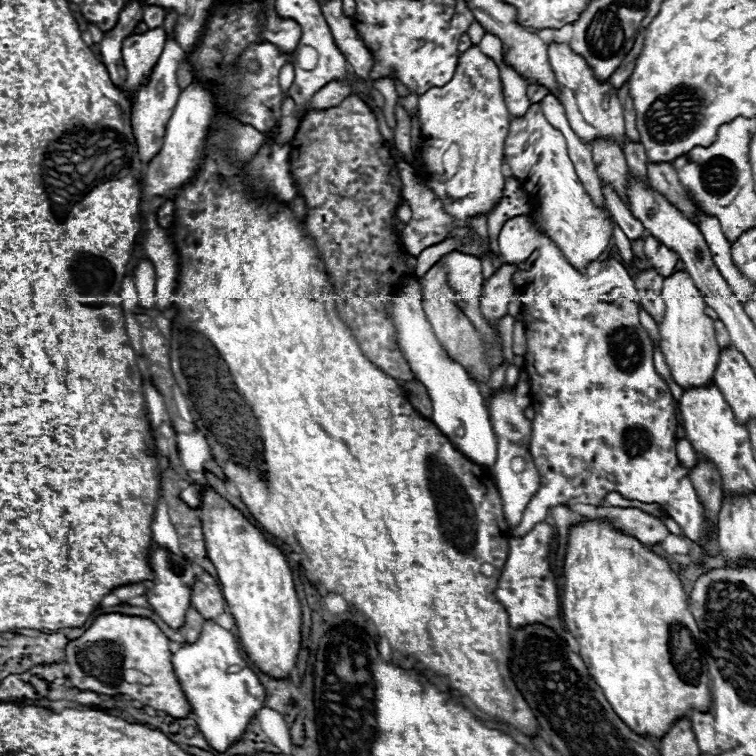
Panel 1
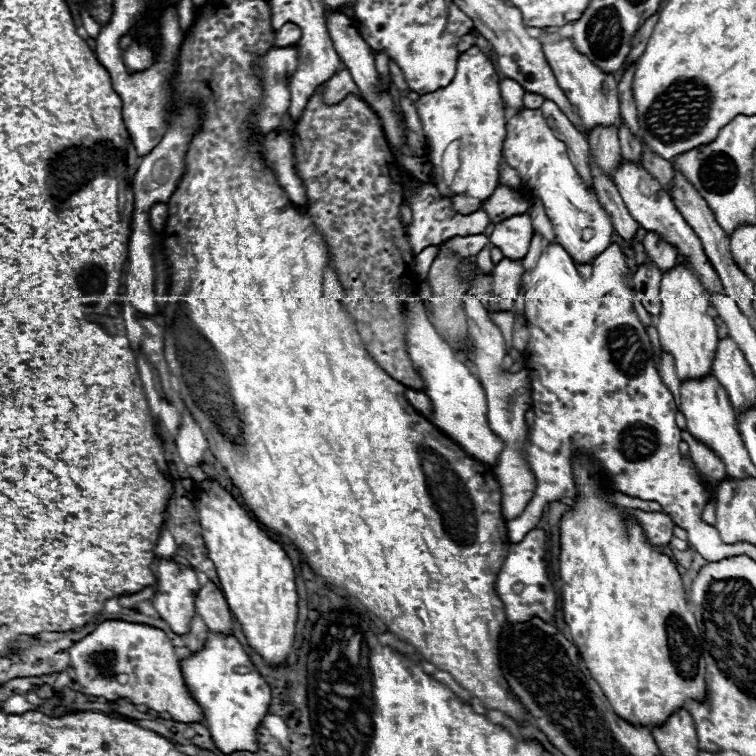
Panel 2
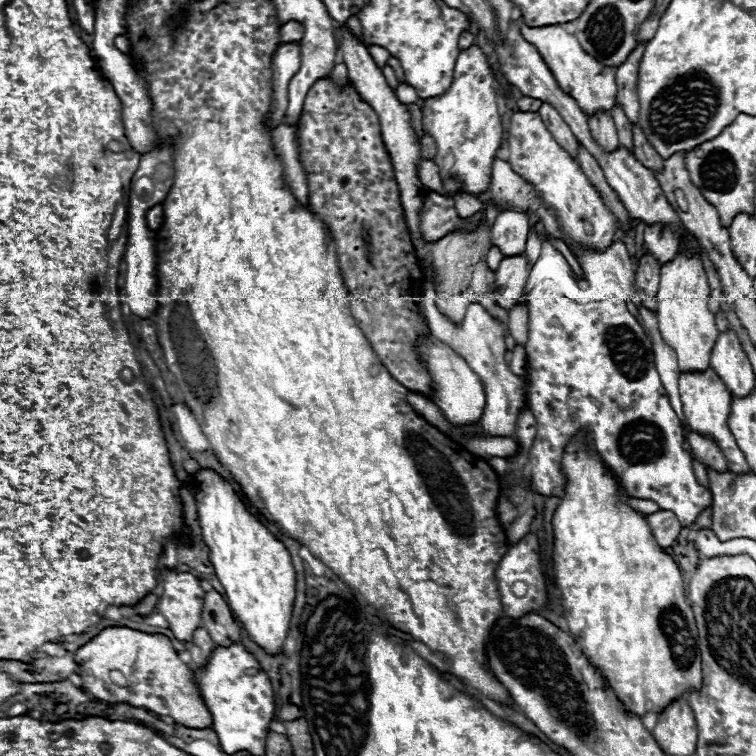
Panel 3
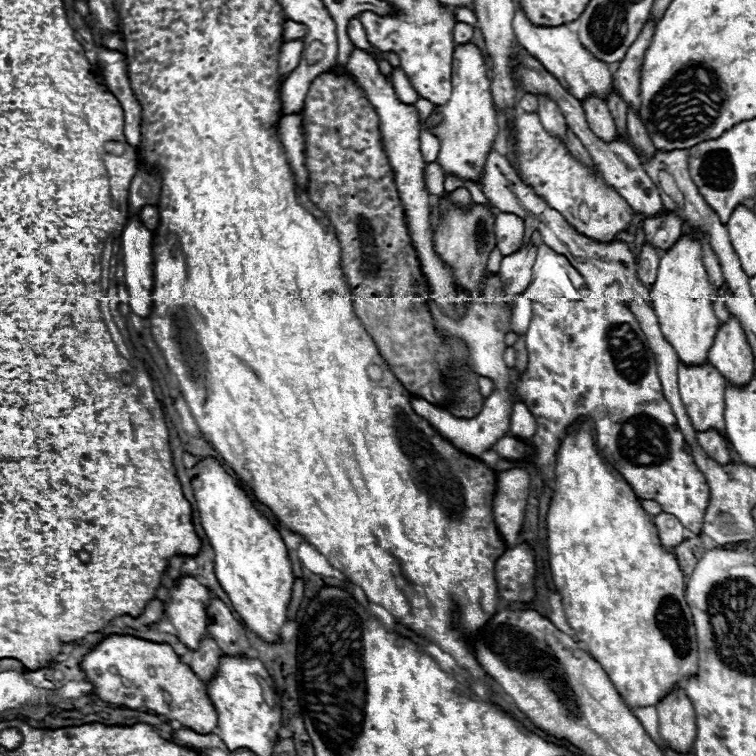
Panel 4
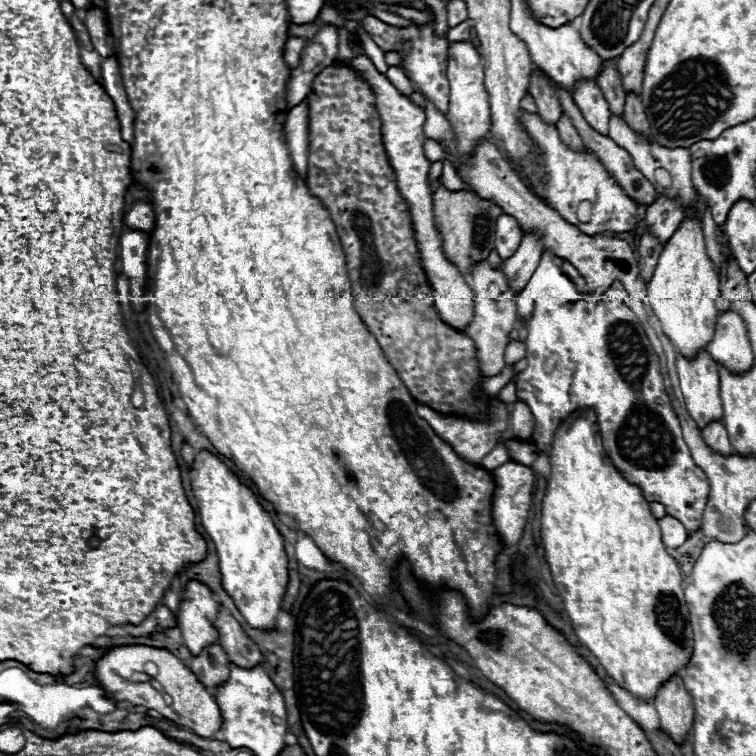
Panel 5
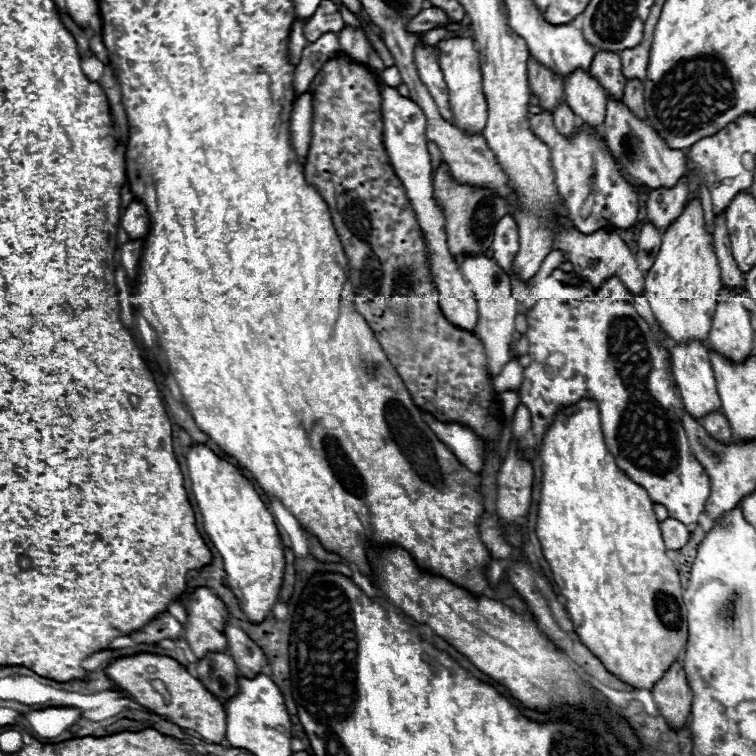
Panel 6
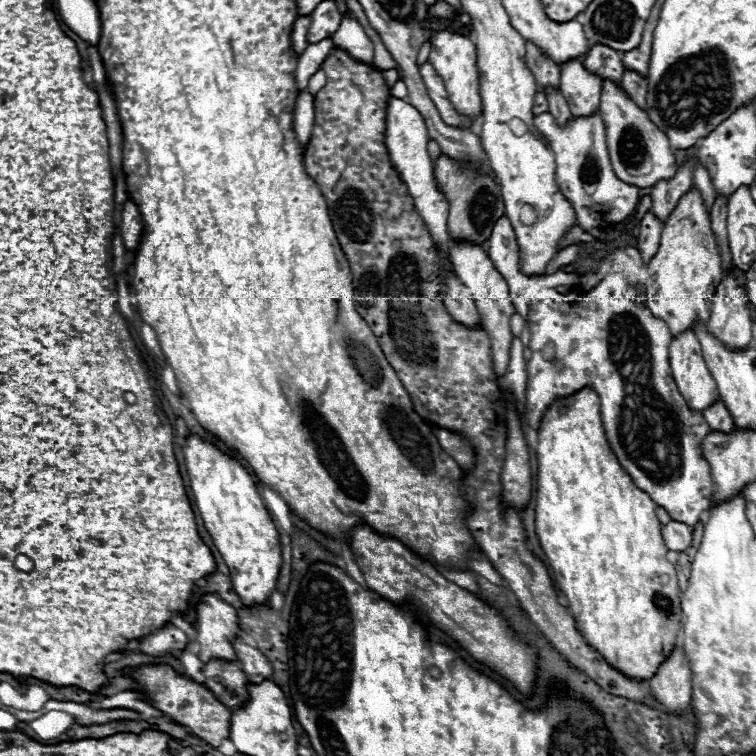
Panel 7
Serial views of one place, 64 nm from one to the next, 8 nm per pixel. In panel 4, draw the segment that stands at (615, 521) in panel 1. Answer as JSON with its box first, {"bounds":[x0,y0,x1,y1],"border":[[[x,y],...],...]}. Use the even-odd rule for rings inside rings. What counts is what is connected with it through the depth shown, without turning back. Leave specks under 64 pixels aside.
{"bounds":[652,512,684,548],"border":[[[660,512],[658,516],[652,518],[658,536],[660,536],[660,544],[666,548],[678,546],[680,542],[684,542],[684,526],[668,512]]]}

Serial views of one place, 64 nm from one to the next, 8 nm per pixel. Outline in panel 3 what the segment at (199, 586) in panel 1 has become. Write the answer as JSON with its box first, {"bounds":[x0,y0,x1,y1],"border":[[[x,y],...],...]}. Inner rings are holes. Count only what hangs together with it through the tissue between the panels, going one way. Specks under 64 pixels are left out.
{"bounds":[202,588,240,646],"border":[[[214,588],[204,592],[202,626],[208,630],[216,644],[230,646],[232,642],[240,642],[240,626],[234,620],[226,600]]]}

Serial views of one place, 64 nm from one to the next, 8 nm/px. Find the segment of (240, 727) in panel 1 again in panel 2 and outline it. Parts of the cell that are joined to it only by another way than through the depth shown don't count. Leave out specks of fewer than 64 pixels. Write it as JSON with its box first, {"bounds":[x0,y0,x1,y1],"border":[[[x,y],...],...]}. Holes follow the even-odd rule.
{"bounds":[180,630,270,754],"border":[[[208,630],[204,648],[188,658],[182,658],[180,670],[192,698],[204,712],[202,726],[208,728],[214,746],[224,754],[230,754],[234,750],[256,752],[256,728],[268,712],[270,688],[256,672],[242,644],[234,636]]]}

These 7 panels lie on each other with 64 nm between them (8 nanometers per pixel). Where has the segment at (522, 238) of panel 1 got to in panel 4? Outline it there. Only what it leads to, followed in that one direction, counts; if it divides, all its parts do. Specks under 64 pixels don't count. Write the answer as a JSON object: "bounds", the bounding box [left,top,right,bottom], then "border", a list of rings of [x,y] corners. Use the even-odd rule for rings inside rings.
{"bounds":[494,212,524,256],"border":[[[500,212],[494,222],[494,238],[496,248],[502,252],[502,256],[514,254],[522,248],[524,238],[524,220],[510,212]]]}

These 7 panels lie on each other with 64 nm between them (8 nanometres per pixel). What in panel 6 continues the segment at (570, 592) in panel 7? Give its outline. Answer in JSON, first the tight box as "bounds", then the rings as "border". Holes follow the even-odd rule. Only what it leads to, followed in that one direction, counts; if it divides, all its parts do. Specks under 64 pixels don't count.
{"bounds":[536,400,688,690],"border":[[[580,400],[556,416],[544,436],[540,458],[544,460],[544,478],[536,534],[558,592],[566,598],[564,606],[574,630],[580,642],[600,658],[610,674],[636,690],[652,690],[688,644],[680,574],[666,556],[660,522],[652,508],[654,502],[642,486],[632,482],[616,466],[612,454],[608,454],[600,428],[598,404],[594,400]]]}

